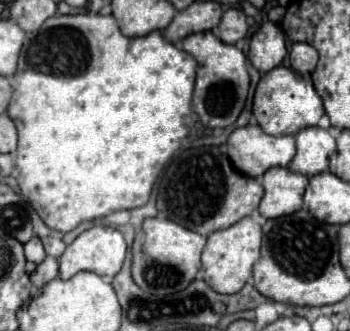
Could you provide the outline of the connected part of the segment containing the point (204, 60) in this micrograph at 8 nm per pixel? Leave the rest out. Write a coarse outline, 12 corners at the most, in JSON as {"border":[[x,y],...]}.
{"border":[[212,32],[184,38],[198,62],[192,106],[206,128],[234,124],[250,76]]}

